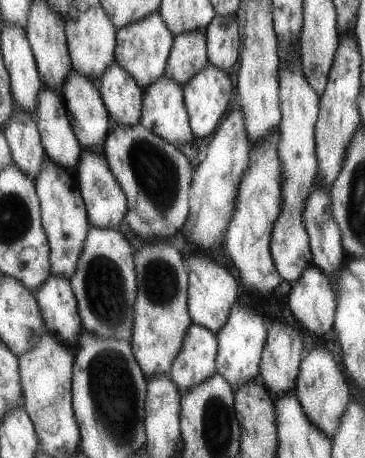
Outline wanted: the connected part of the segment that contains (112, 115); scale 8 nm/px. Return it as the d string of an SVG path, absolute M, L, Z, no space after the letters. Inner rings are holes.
M111 62L97 85L112 124L133 126L139 122L142 90L119 64Z

